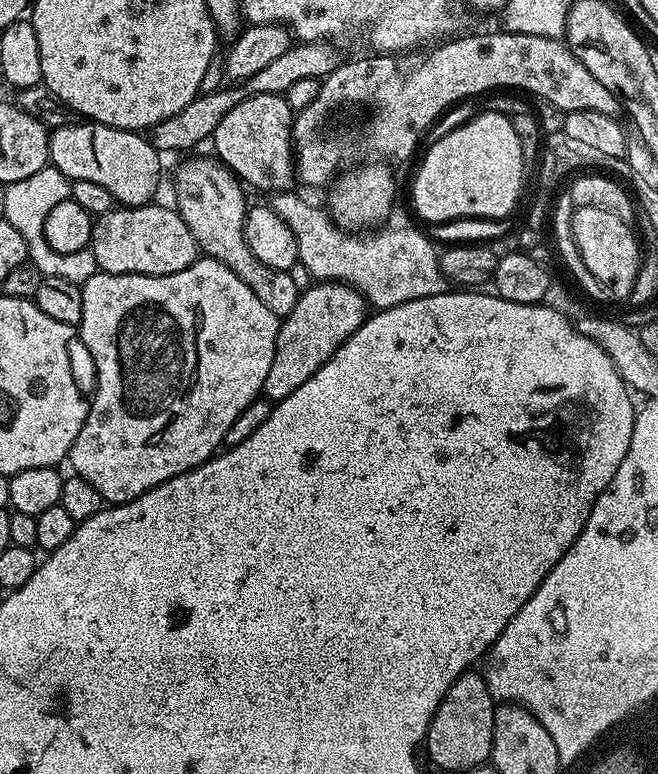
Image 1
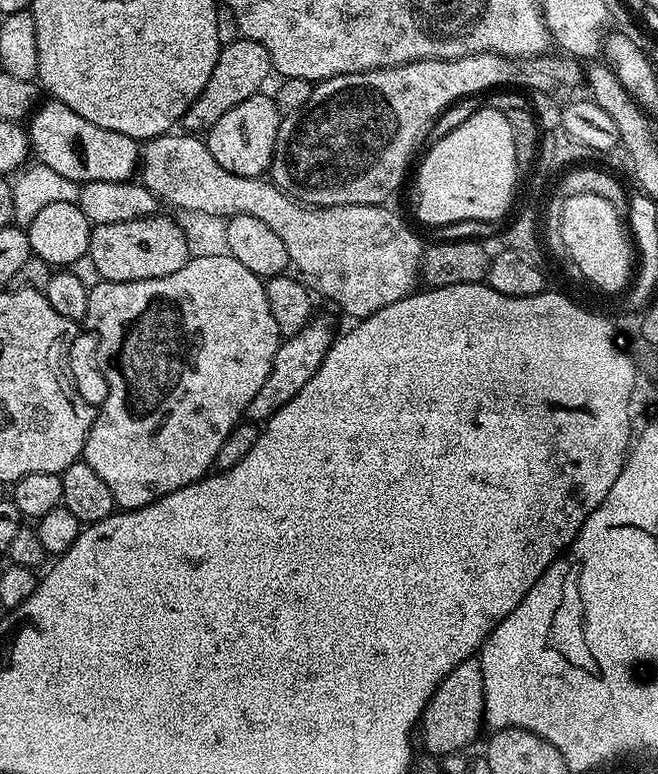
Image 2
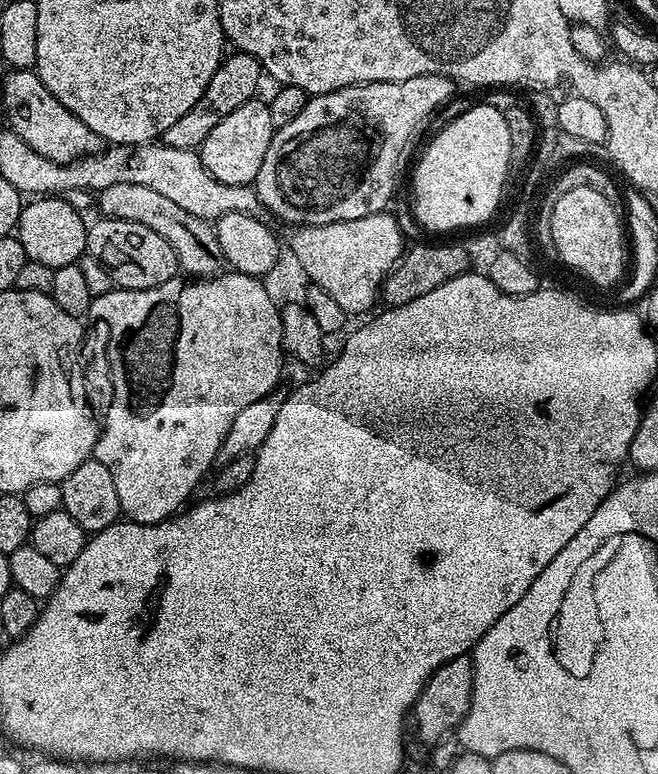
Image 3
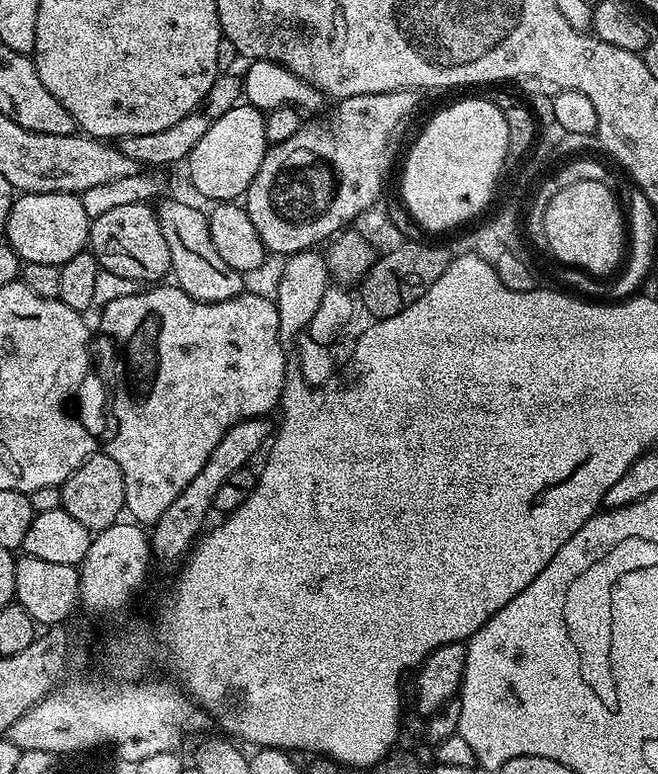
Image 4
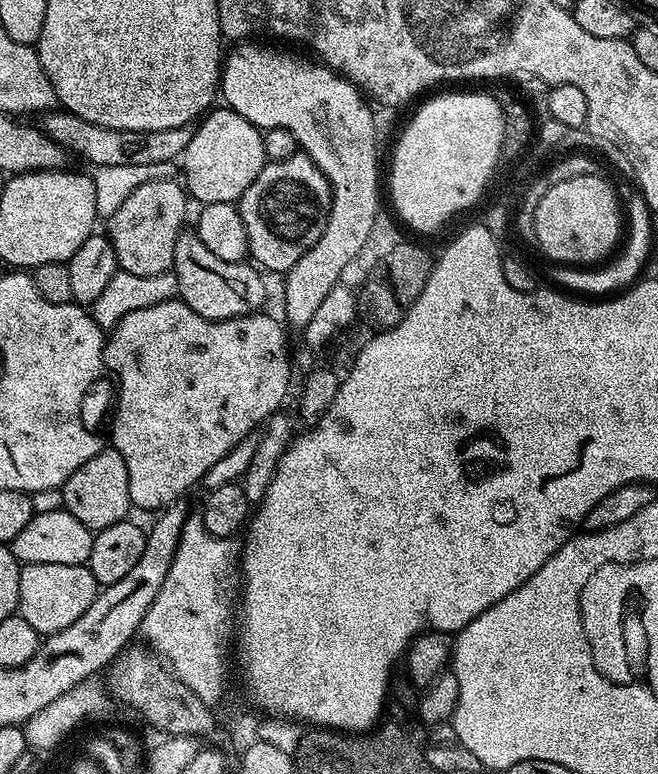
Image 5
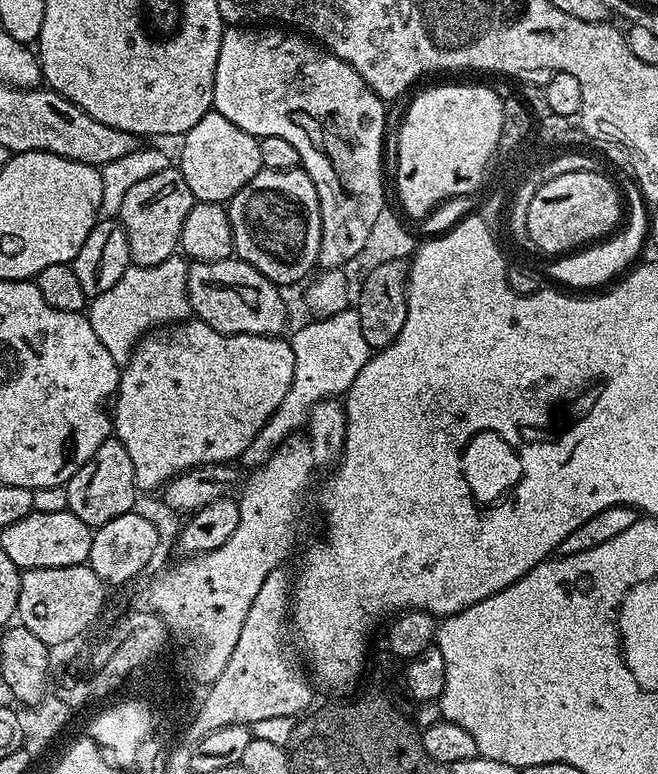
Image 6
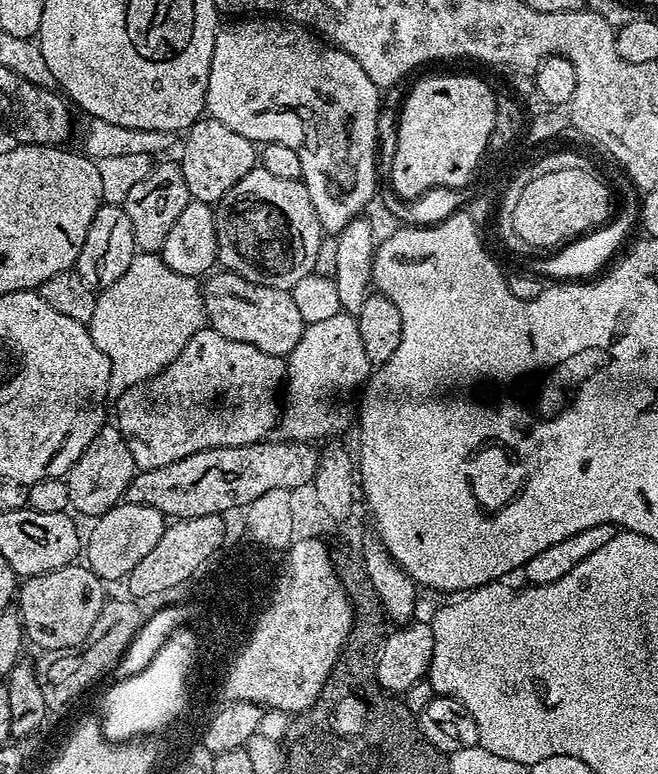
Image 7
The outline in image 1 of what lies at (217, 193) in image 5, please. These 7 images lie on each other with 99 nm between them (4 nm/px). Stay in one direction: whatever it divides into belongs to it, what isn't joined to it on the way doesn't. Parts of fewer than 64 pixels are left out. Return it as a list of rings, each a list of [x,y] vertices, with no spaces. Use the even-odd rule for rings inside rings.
[[[258,94],[248,96],[214,130],[210,144],[216,147],[215,159],[219,160],[237,180],[252,188],[261,188],[275,194],[293,187],[294,157],[292,154],[292,107],[283,95]]]

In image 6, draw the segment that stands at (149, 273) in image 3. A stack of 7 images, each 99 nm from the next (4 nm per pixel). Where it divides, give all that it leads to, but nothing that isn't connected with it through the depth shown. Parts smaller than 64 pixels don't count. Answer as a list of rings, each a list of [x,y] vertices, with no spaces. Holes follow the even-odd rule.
[[[171,166],[137,182],[126,193],[118,219],[130,242],[132,264],[138,268],[158,268],[166,258],[177,255],[182,234],[182,222],[190,214],[194,197],[179,167]]]

